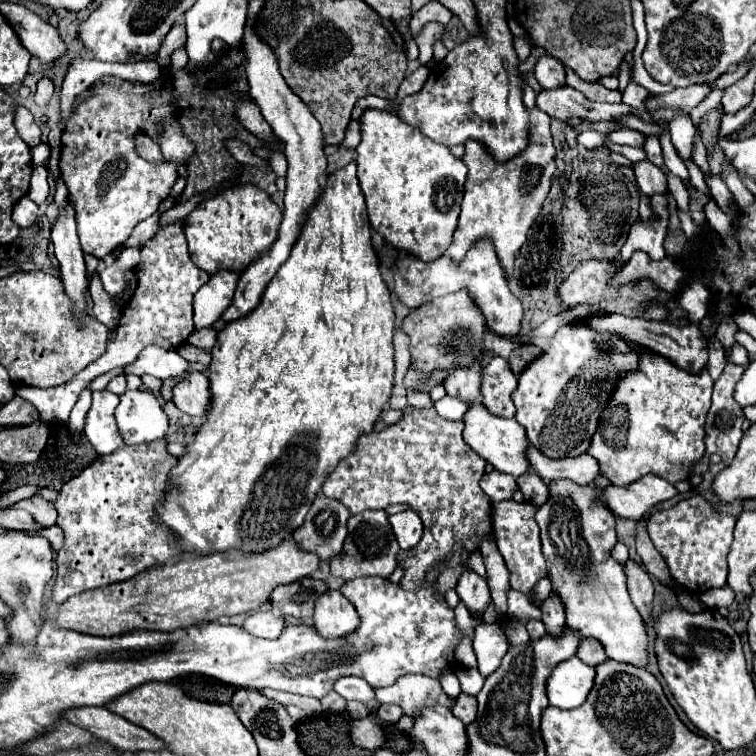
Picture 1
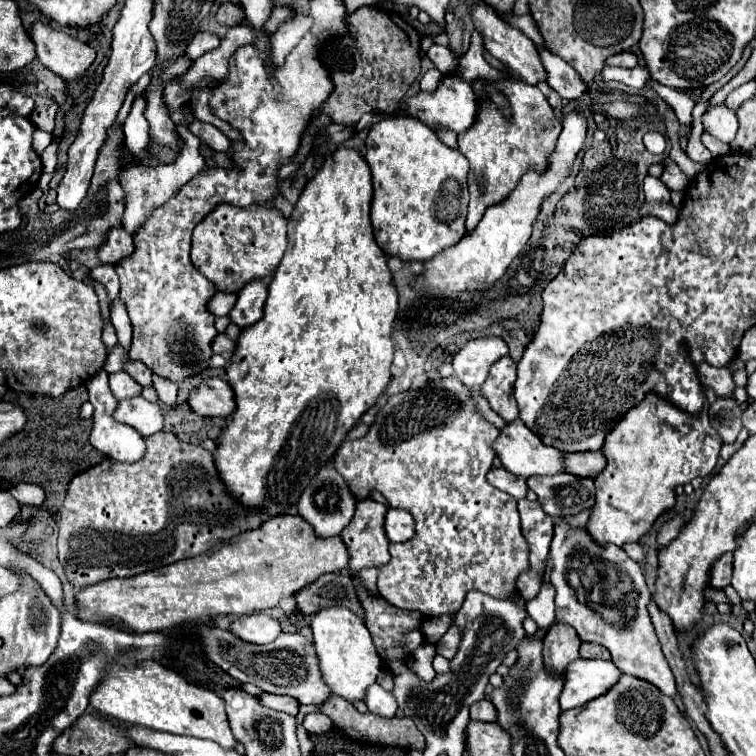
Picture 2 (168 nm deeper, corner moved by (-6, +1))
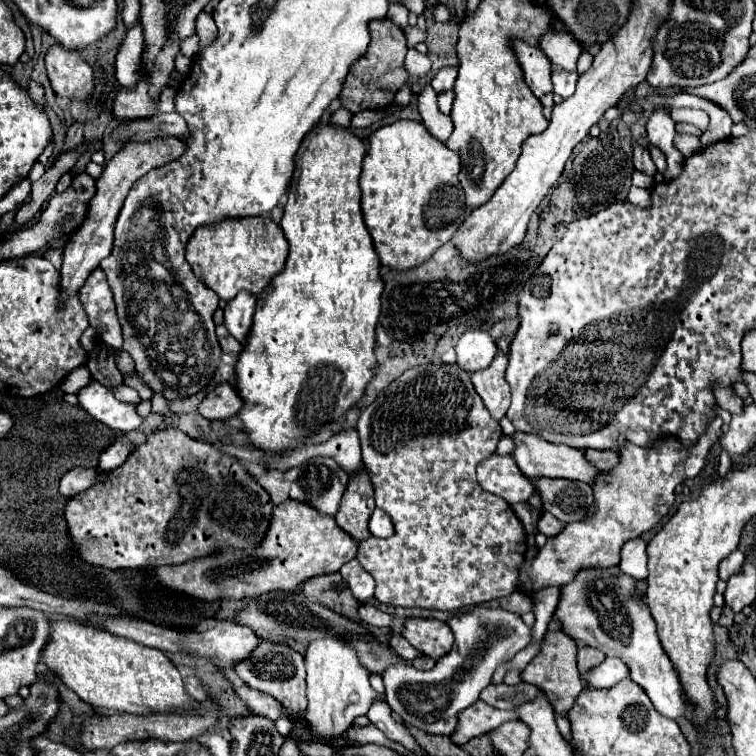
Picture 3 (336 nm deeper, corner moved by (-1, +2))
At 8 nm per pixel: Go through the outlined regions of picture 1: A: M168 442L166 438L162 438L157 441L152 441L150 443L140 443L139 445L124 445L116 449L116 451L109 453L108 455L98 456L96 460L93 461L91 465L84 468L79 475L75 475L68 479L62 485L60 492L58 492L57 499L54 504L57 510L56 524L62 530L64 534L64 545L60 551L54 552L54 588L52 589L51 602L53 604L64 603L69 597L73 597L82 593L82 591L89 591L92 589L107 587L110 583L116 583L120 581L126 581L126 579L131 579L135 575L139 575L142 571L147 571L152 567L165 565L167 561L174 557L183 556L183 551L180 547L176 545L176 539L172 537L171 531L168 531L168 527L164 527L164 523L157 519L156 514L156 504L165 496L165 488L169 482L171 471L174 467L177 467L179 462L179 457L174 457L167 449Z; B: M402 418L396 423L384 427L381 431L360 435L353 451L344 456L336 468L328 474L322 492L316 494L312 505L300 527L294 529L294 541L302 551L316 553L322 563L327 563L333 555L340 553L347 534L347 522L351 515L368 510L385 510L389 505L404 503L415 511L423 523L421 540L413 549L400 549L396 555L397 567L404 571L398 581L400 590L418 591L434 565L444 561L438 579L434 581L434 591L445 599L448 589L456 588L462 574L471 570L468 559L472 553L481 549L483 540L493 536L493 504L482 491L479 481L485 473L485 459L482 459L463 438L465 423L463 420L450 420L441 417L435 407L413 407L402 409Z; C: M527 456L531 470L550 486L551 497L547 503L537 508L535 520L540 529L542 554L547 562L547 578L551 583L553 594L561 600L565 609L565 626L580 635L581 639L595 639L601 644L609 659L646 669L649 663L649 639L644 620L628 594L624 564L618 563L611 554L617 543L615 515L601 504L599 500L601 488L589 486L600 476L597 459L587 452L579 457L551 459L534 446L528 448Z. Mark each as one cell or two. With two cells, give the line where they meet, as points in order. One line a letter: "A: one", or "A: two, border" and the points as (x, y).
A: one
B: two, border (322, 492), (337, 498), (351, 514)
C: two, border (548, 483), (553, 479), (566, 478), (578, 484), (588, 486)

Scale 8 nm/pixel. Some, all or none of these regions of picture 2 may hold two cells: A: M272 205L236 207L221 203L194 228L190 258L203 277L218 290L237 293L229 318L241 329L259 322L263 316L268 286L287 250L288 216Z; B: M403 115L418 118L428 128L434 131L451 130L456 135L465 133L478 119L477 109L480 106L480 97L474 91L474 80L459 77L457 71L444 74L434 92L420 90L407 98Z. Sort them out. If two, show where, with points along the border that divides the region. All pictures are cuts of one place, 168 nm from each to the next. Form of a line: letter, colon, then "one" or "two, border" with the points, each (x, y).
A: two, border (272, 276), (265, 275), (250, 279), (236, 292)
B: one

